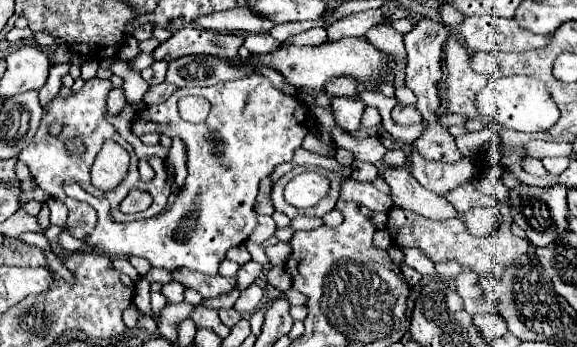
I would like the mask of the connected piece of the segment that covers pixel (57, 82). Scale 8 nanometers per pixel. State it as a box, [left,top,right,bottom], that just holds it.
[39,64,70,110]

